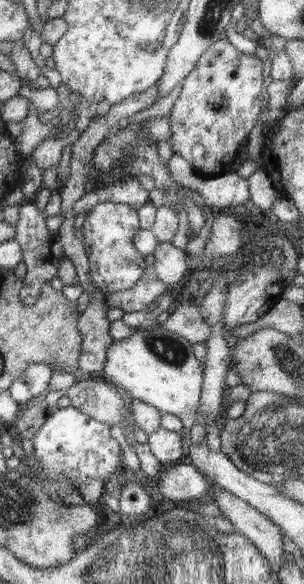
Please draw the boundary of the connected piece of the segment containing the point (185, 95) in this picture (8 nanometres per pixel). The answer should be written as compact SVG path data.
M227 38L211 44L202 55L198 64L183 82L180 97L171 109L169 125L172 137L168 141L174 155L185 159L201 177L227 174L233 171L233 161L239 147L245 143L249 131L255 127L255 121L261 113L261 93L263 93L263 61L257 56L239 51Z

